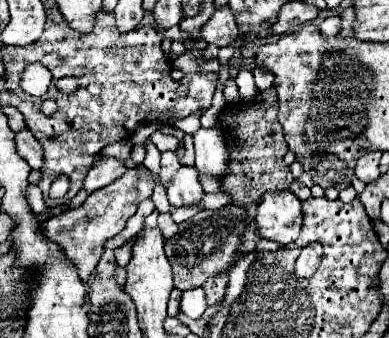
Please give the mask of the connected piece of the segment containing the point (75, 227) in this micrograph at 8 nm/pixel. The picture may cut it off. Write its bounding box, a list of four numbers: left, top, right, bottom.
[44,166,156,282]

